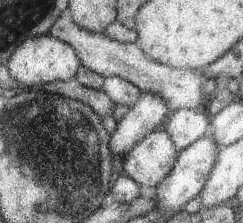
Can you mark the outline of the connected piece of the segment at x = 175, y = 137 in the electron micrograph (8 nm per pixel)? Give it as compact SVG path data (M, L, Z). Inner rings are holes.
M183 108L168 114L163 129L180 152L205 135L209 122L210 118L204 109Z

